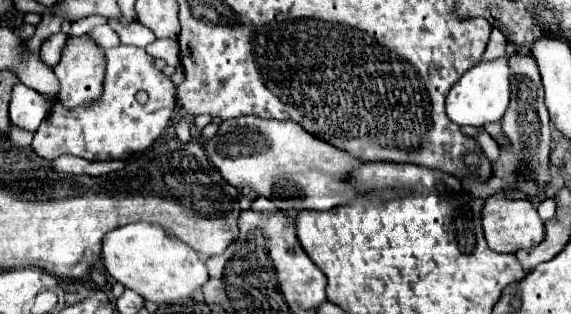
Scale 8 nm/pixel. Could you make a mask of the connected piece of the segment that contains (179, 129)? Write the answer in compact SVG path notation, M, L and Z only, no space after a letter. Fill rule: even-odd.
M182 116L178 122L176 122L176 136L180 142L190 142L192 136L190 136L190 128L192 128L192 122L190 118Z

